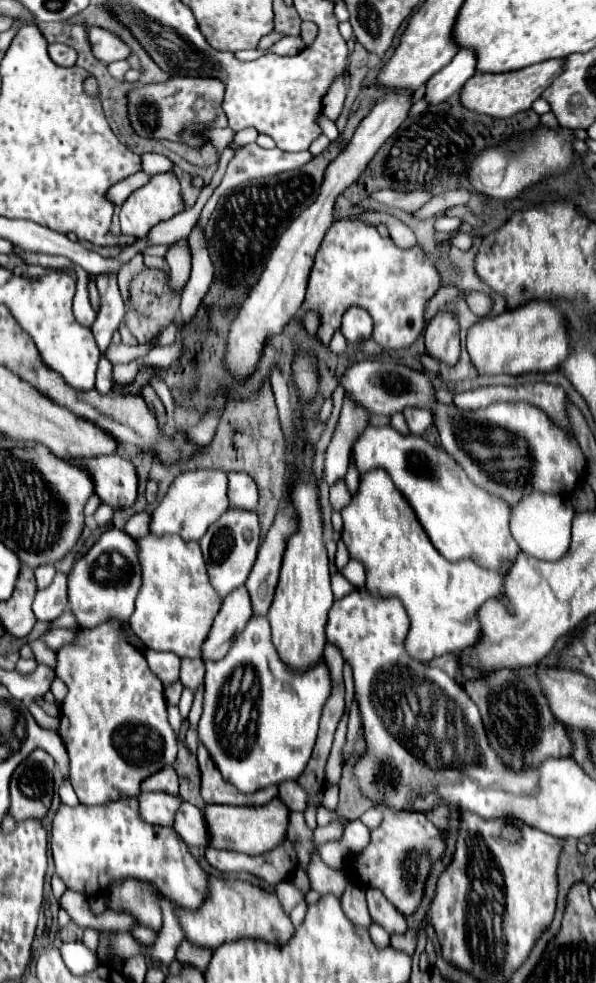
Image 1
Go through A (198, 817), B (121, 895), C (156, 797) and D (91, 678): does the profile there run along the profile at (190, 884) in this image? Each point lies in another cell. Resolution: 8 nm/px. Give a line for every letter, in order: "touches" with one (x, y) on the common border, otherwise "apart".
A: touches (181, 837)
B: touches (134, 878)
C: touches (146, 820)
D: touches (108, 800)

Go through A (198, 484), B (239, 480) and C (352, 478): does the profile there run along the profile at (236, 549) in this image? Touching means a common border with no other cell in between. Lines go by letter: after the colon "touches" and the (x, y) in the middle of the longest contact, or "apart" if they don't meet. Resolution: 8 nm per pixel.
A: touches (211, 524)
B: touches (242, 509)
C: apart

